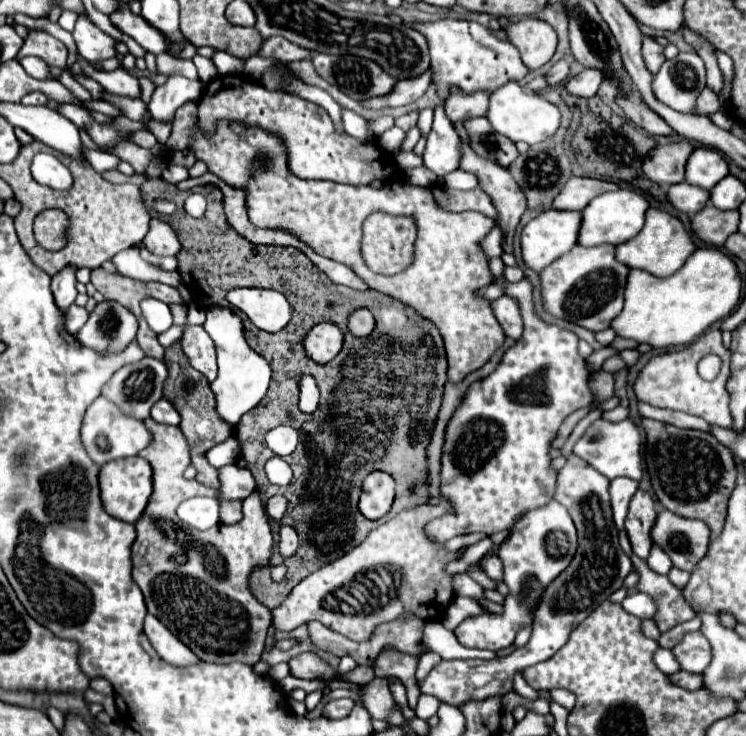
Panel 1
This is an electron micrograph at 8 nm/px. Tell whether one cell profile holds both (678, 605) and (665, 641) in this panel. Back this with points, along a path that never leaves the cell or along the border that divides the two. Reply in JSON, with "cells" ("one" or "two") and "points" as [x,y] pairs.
{"cells":"two","points":[[661,633],[667,632],[674,628],[674,626],[689,622],[697,617]]}

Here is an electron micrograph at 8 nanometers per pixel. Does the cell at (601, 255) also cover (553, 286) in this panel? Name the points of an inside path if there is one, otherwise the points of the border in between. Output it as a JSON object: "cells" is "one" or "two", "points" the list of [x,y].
{"cells":"one","points":[[574,274]]}

